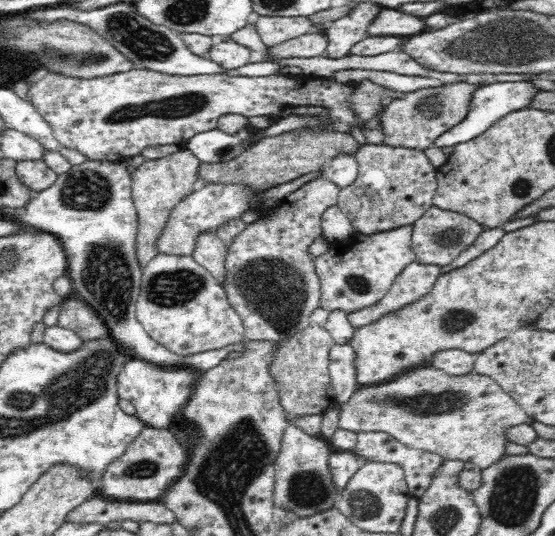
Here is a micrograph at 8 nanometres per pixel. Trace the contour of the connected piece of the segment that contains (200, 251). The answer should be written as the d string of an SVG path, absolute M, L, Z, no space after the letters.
M202 232L196 236L196 246L192 256L198 264L215 276L219 283L224 282L224 274L226 274L224 269L226 248L227 246L215 232Z

